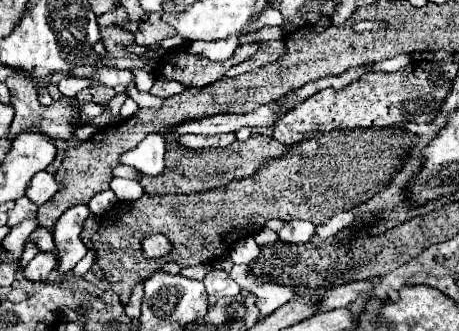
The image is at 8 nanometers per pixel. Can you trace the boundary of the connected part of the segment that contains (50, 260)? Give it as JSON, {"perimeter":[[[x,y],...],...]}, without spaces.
{"perimeter":[[[40,251],[40,253],[36,253],[36,257],[24,267],[24,271],[26,271],[26,277],[28,277],[28,279],[32,279],[32,281],[44,281],[46,275],[48,275],[52,269],[56,269],[56,267],[58,267],[58,263],[56,263],[56,253],[44,253],[44,251]]]}

